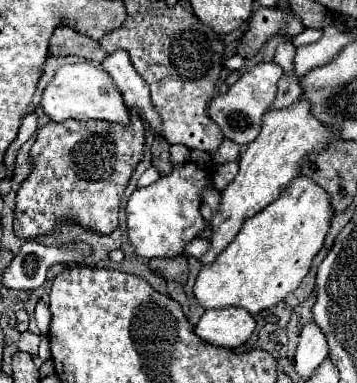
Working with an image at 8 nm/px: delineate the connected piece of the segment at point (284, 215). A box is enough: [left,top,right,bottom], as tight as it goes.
[193,174,333,314]

